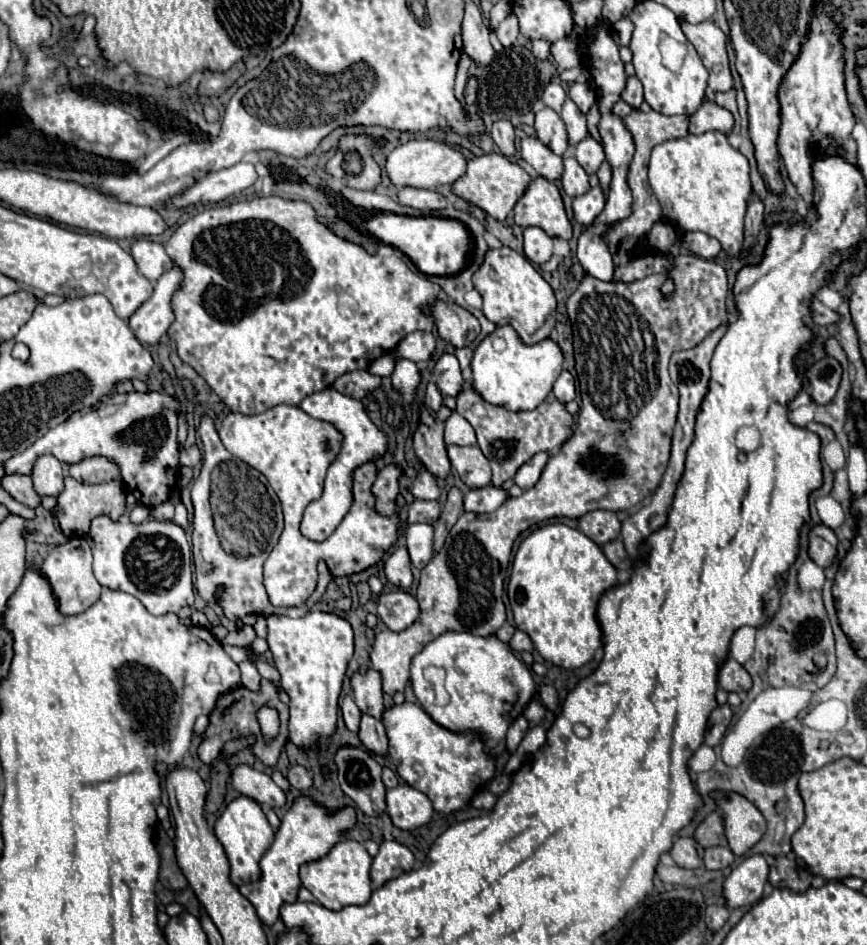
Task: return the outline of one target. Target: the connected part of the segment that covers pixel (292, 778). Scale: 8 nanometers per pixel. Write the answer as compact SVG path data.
M293 765L293 767L289 769L287 781L289 781L295 789L299 789L299 791L305 791L305 789L309 789L309 787L313 785L313 777L311 777L309 769L305 769L303 765Z

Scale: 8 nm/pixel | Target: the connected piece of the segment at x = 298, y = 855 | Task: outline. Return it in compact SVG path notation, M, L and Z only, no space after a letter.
M299 795L293 801L293 805L289 807L289 811L285 813L285 817L281 821L281 827L275 833L273 845L267 849L267 853L261 859L261 873L263 873L261 879L241 887L241 895L245 895L253 903L261 923L273 925L279 919L279 907L283 903L297 901L297 891L301 887L299 867L307 861L325 857L329 853L329 849L347 831L351 831L355 827L355 823L357 823L357 817L355 817L353 807L341 807L335 811L327 811L327 807L315 803L307 795Z

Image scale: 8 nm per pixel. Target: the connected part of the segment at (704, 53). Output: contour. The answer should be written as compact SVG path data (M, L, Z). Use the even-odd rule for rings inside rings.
M703 21L697 25L683 23L681 25L687 39L697 49L699 57L703 59L705 69L709 71L707 85L713 91L729 91L733 89L733 77L729 71L729 59L727 59L727 37L725 33L713 23Z

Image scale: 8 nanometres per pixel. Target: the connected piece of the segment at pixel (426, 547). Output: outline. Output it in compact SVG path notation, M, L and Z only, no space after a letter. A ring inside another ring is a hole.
M413 523L407 527L405 537L411 563L417 569L423 569L433 557L433 525Z

